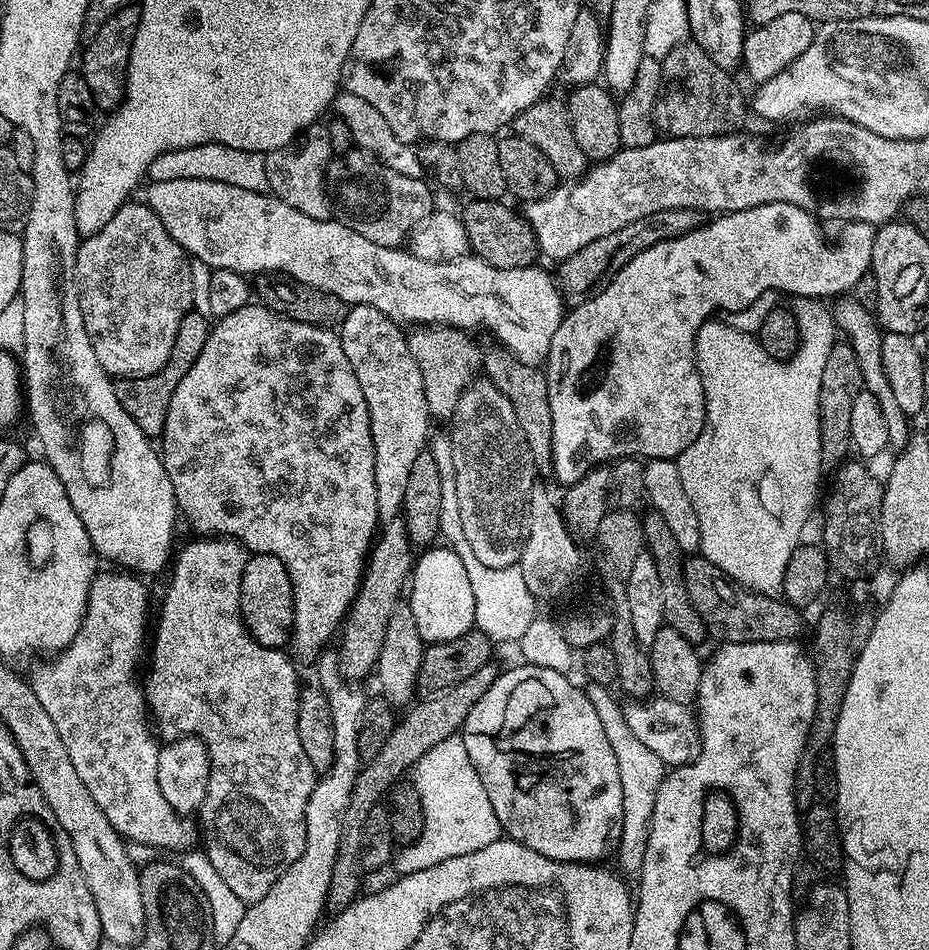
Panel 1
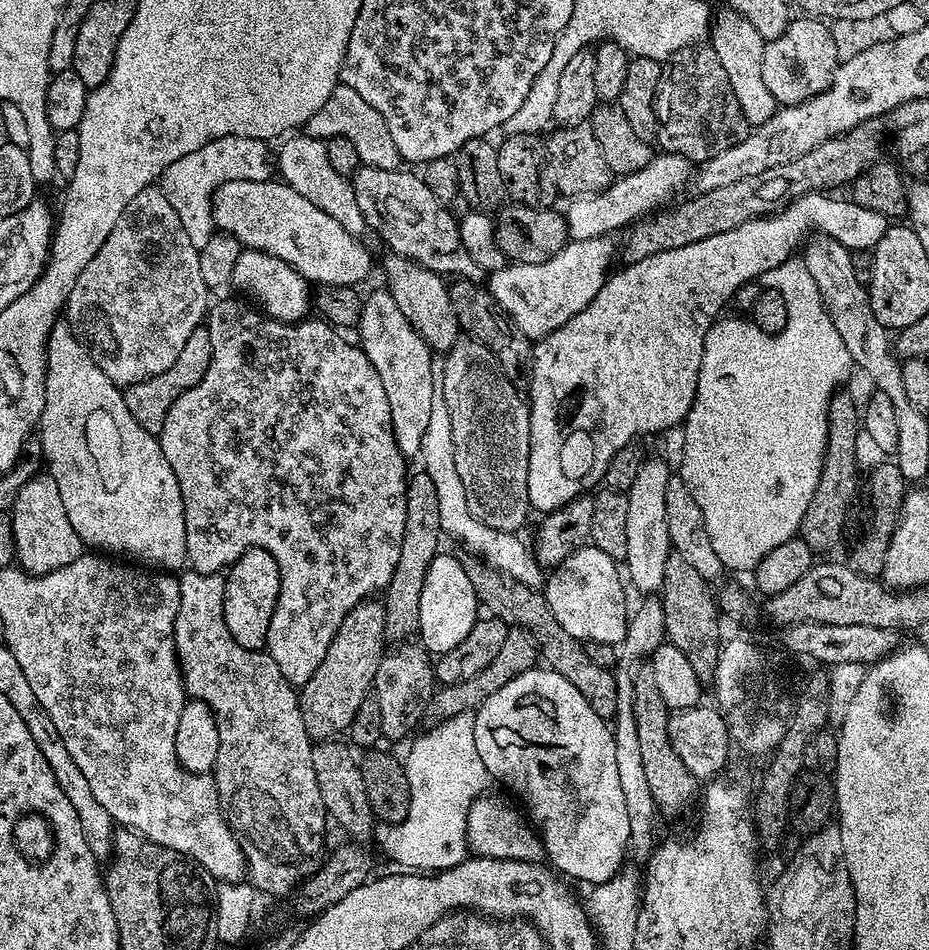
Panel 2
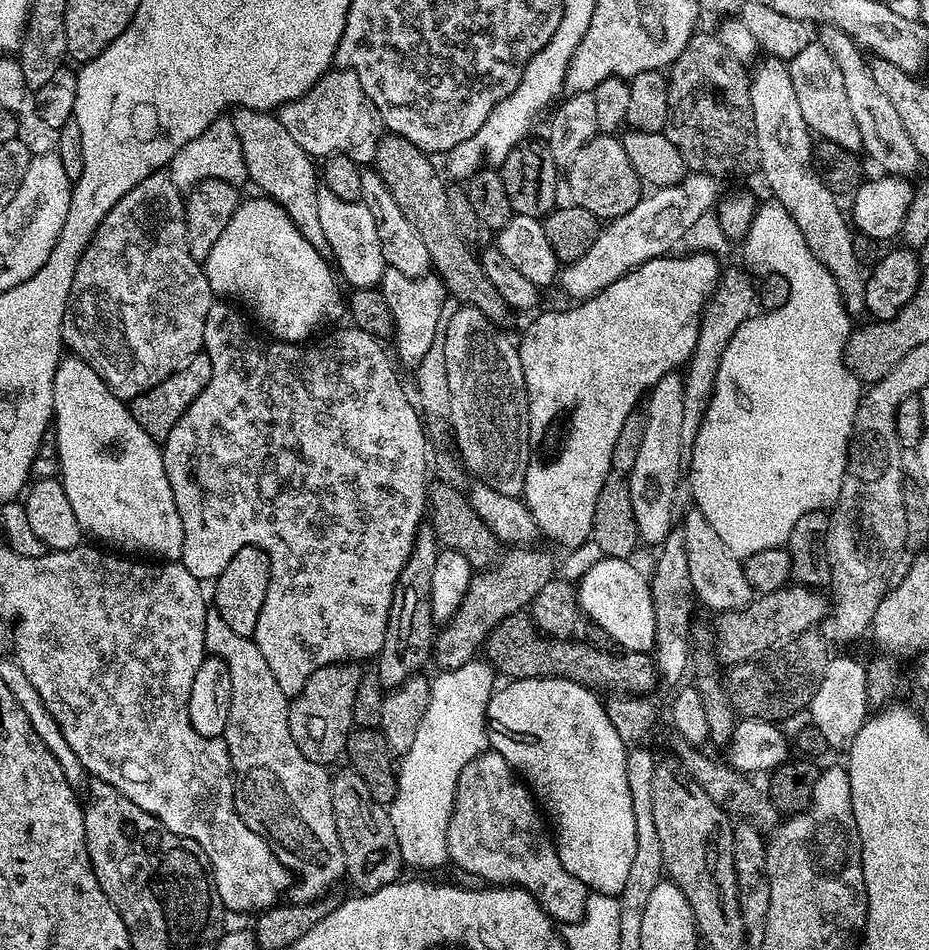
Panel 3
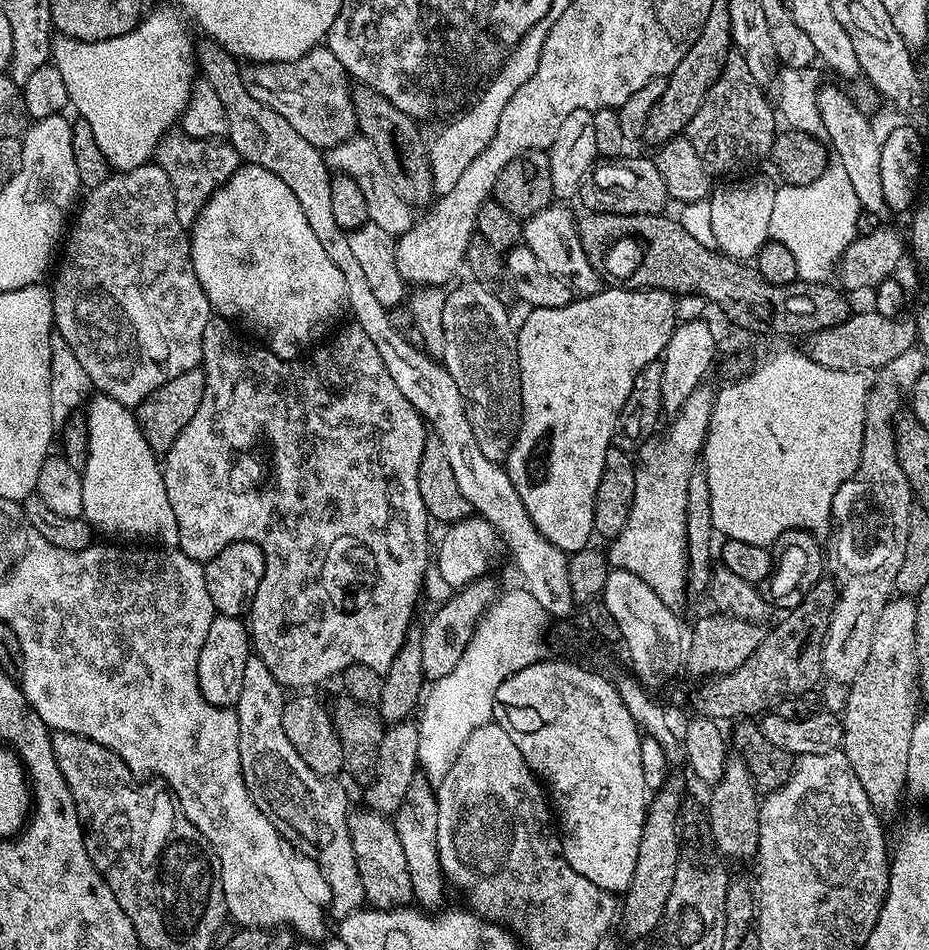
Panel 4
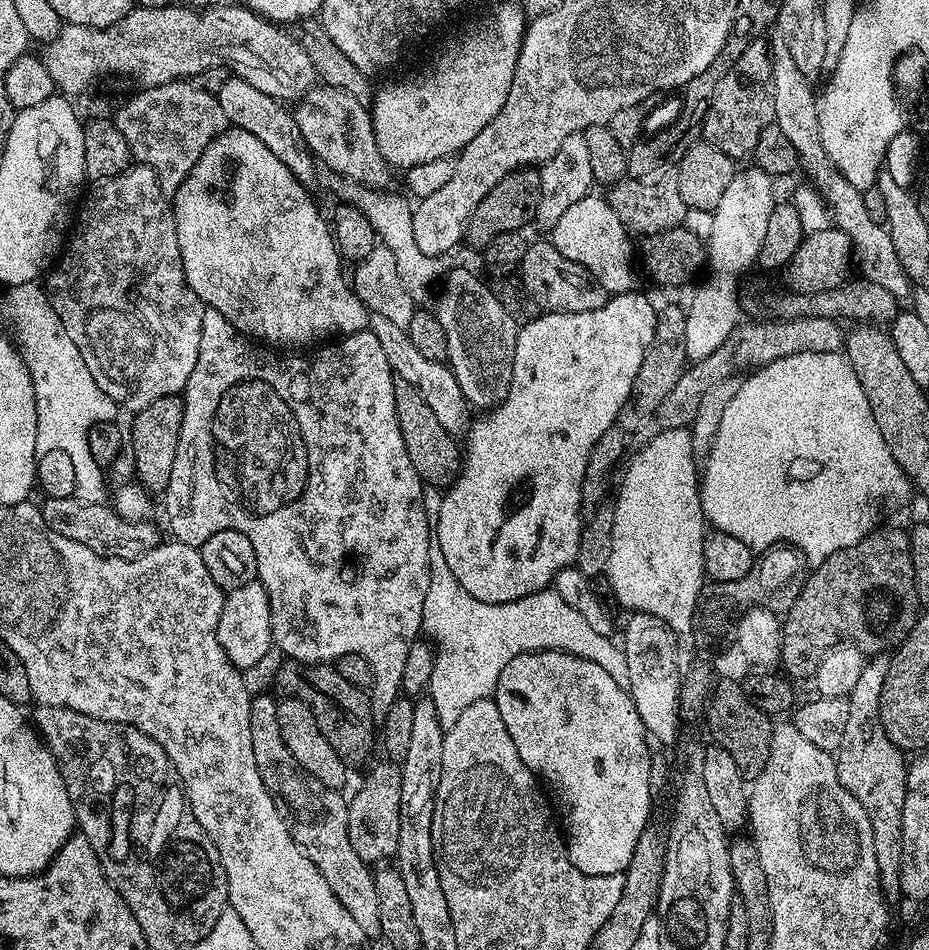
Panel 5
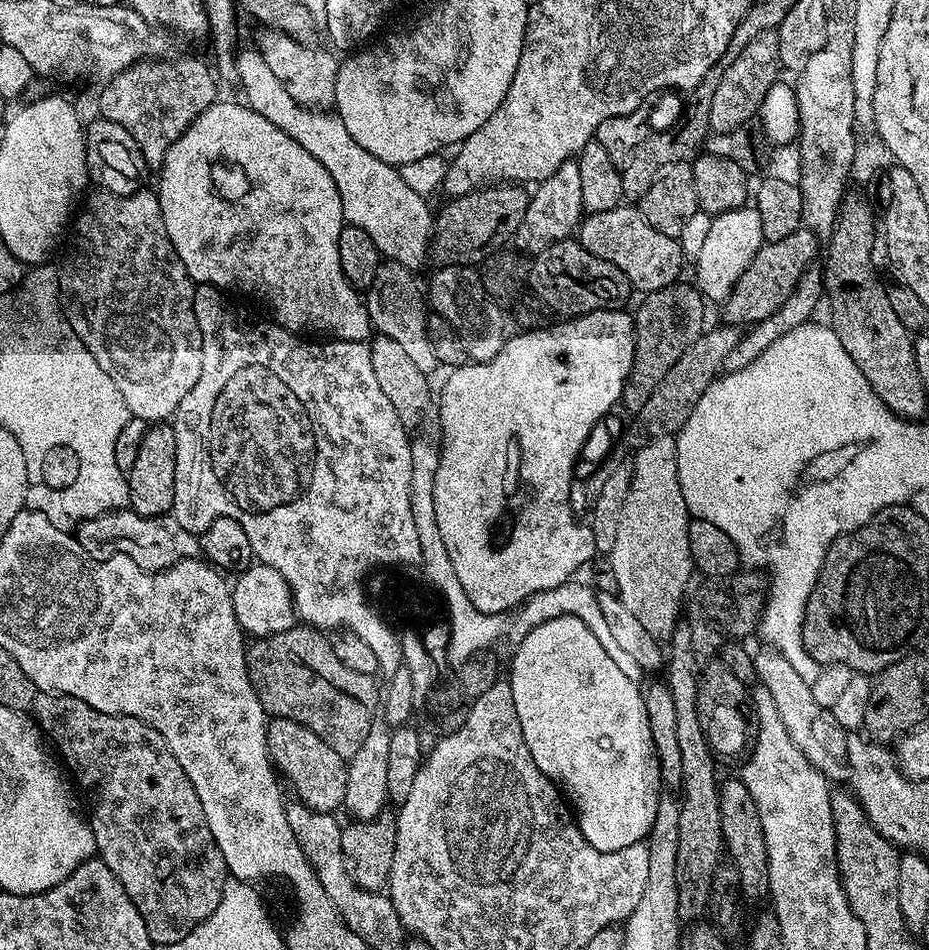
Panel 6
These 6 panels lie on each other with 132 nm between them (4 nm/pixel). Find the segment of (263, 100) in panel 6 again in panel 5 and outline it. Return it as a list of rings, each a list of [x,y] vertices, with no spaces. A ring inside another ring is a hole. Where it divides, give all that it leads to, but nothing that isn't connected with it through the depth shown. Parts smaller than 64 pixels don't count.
[[[335,174],[329,175],[329,177],[329,190],[337,192],[343,203],[358,206],[370,220],[379,243],[383,247],[389,248],[394,254],[394,262],[398,266],[398,278],[402,278],[412,299],[423,302],[431,292],[433,295],[434,289],[446,275],[446,267],[444,268],[446,260],[444,256],[422,254],[422,250],[418,250],[418,242],[414,242],[413,205],[411,203],[408,205],[398,193],[392,192],[393,190],[365,188],[362,184],[355,184],[352,180],[345,180],[344,177]]]

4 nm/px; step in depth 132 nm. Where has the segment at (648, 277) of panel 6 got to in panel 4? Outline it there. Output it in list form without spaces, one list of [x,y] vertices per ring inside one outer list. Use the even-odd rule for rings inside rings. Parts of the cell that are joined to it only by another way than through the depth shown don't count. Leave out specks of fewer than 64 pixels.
[[[549,206],[538,214],[527,217],[522,224],[522,242],[538,258],[538,262],[551,276],[557,276],[571,286],[573,293],[580,296],[593,296],[601,291],[602,278],[590,266],[586,250],[582,250],[580,235],[576,229],[577,217],[571,216],[564,206]]]

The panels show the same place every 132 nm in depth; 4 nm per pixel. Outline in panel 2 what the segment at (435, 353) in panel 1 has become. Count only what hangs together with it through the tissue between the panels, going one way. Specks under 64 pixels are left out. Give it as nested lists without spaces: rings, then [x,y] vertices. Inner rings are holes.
[[[388,254],[385,257],[384,276],[388,279],[386,288],[391,292],[394,302],[433,353],[447,354],[456,345],[456,341],[461,339],[462,329],[454,314],[454,302],[448,293],[449,285],[445,277],[405,256]]]

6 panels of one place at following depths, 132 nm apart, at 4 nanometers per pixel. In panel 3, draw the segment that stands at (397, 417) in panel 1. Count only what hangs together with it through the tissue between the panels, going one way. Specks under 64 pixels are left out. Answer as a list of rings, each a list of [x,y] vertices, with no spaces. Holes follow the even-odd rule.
[[[388,268],[383,278],[380,279],[378,287],[386,298],[388,312],[392,315],[394,341],[396,340],[395,359],[399,363],[401,360],[408,370],[414,370],[418,366],[418,362],[422,362],[426,350],[430,350],[430,342],[434,342],[434,338],[441,331],[442,317],[445,315],[444,300],[446,301],[444,284],[435,274],[425,274],[413,278],[398,270]]]

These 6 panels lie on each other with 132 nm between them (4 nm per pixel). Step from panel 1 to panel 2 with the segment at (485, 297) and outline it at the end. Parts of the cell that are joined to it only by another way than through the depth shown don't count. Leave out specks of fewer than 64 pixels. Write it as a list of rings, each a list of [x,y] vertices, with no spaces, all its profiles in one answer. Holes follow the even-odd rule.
[[[269,178],[262,182],[246,182],[235,180],[218,186],[218,190],[212,195],[212,219],[211,223],[216,224],[221,233],[233,236],[248,250],[257,252],[269,252],[282,262],[286,262],[294,270],[304,275],[305,280],[315,282],[317,285],[326,284],[351,284],[359,285],[359,280],[368,276],[372,268],[372,256],[364,249],[364,240],[354,237],[348,233],[342,225],[326,210],[318,210],[310,198],[302,198],[298,190],[294,190],[286,183],[276,178]],[[608,234],[585,240],[569,239],[567,246],[558,250],[558,254],[554,254],[546,262],[541,264],[512,262],[505,267],[495,269],[487,277],[486,287],[492,293],[492,297],[504,307],[508,317],[518,326],[518,330],[522,330],[522,334],[526,334],[529,340],[538,341],[544,336],[549,336],[554,330],[558,330],[558,326],[570,322],[570,318],[574,318],[574,314],[581,312],[596,297],[598,290],[602,290],[606,273],[613,267],[612,256],[614,260],[618,252],[617,245],[612,245],[611,239],[613,237]]]

